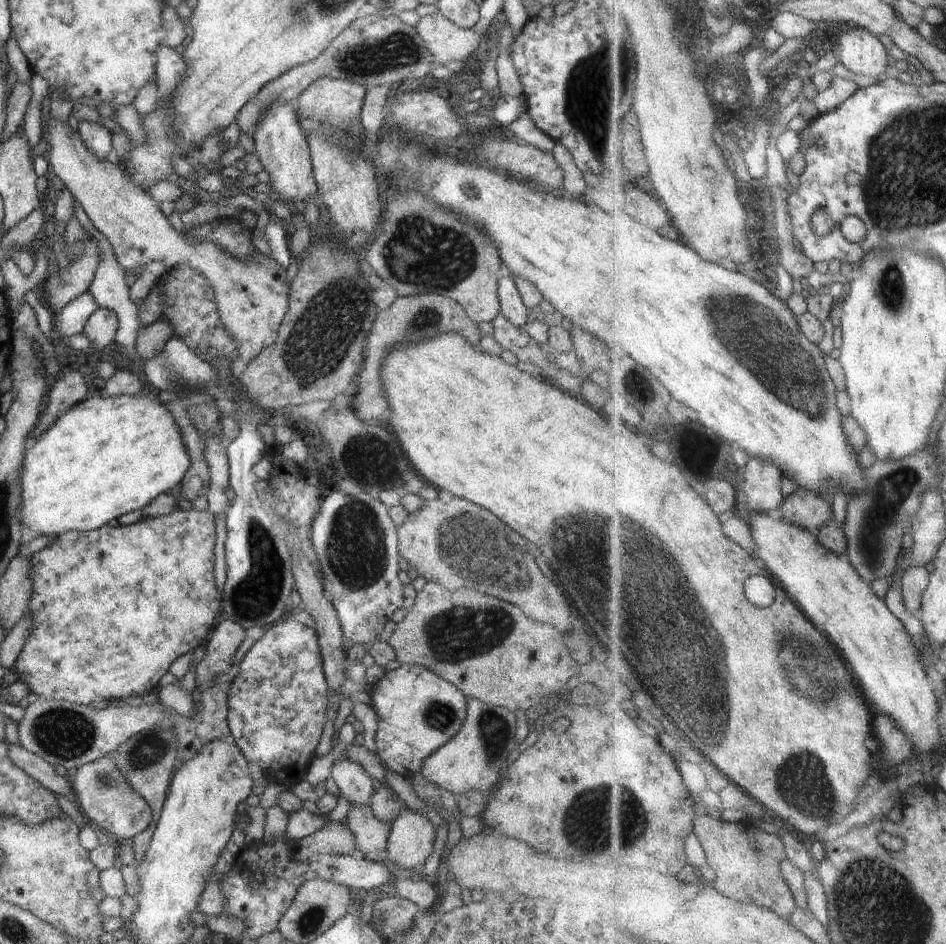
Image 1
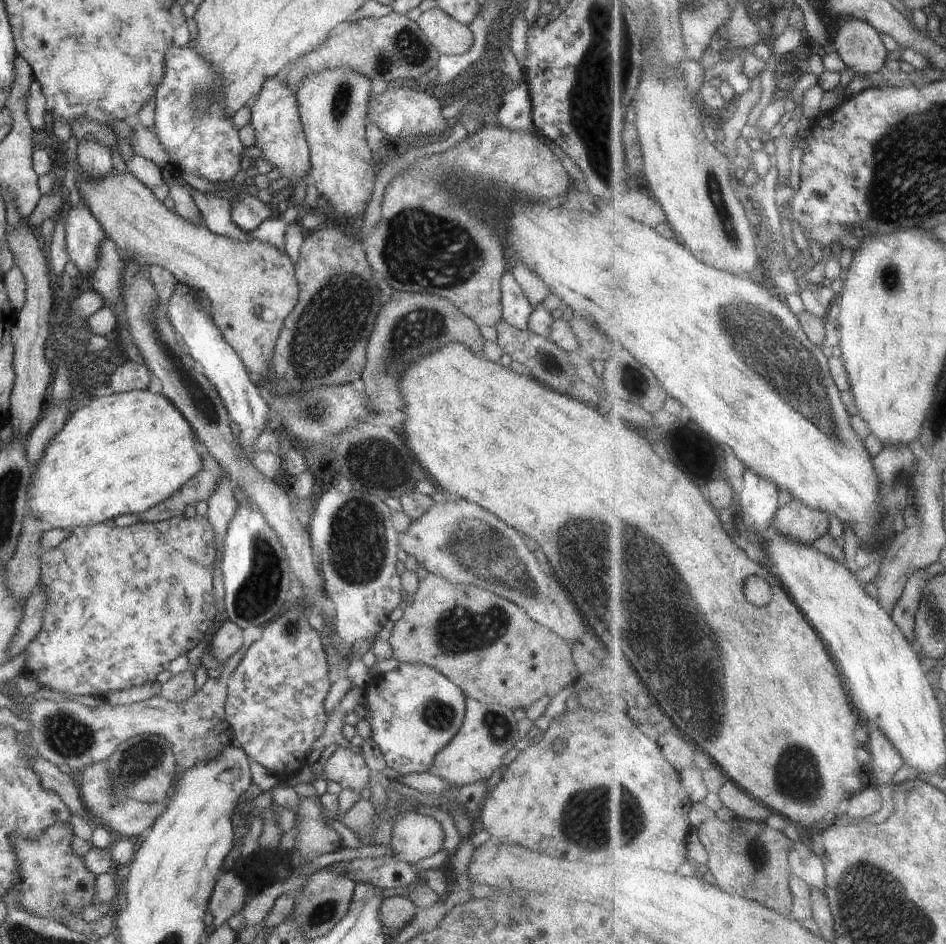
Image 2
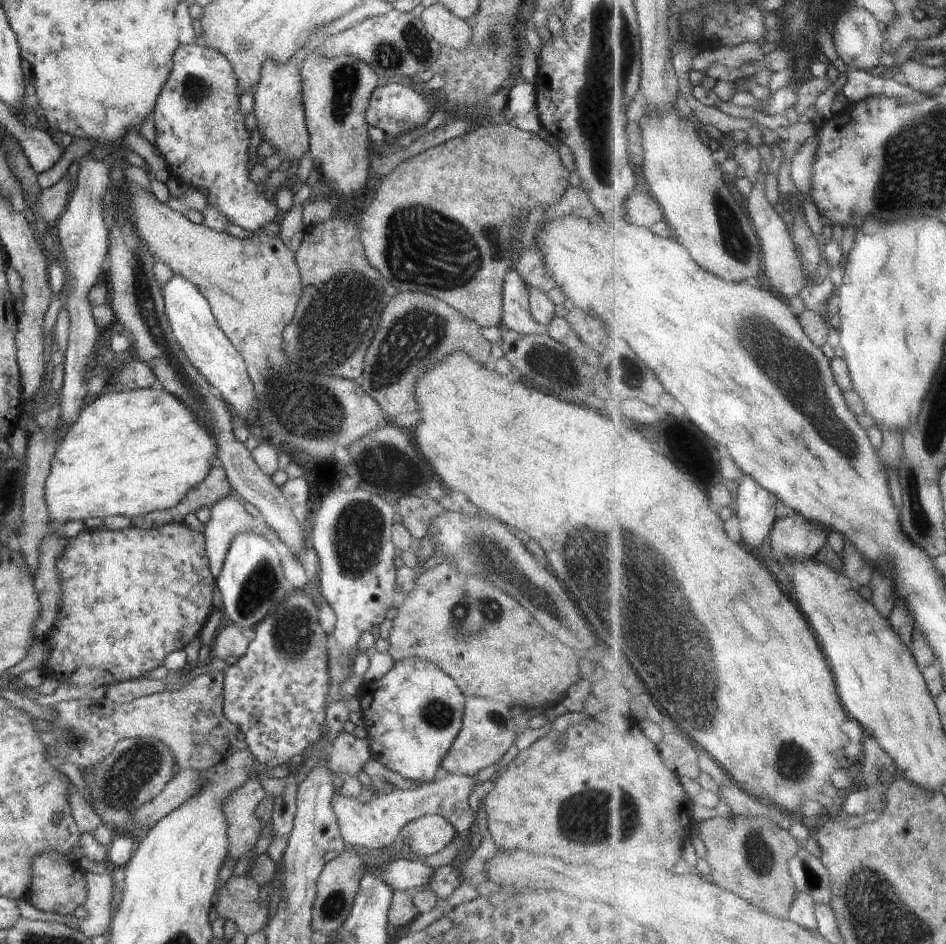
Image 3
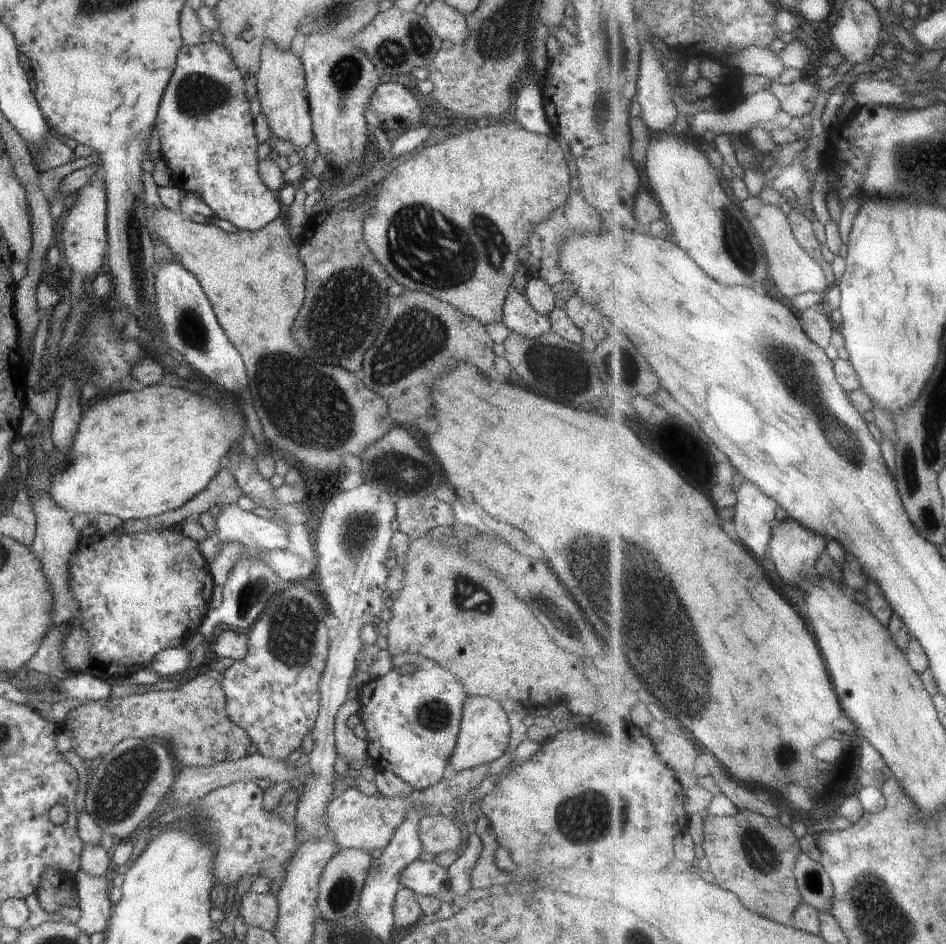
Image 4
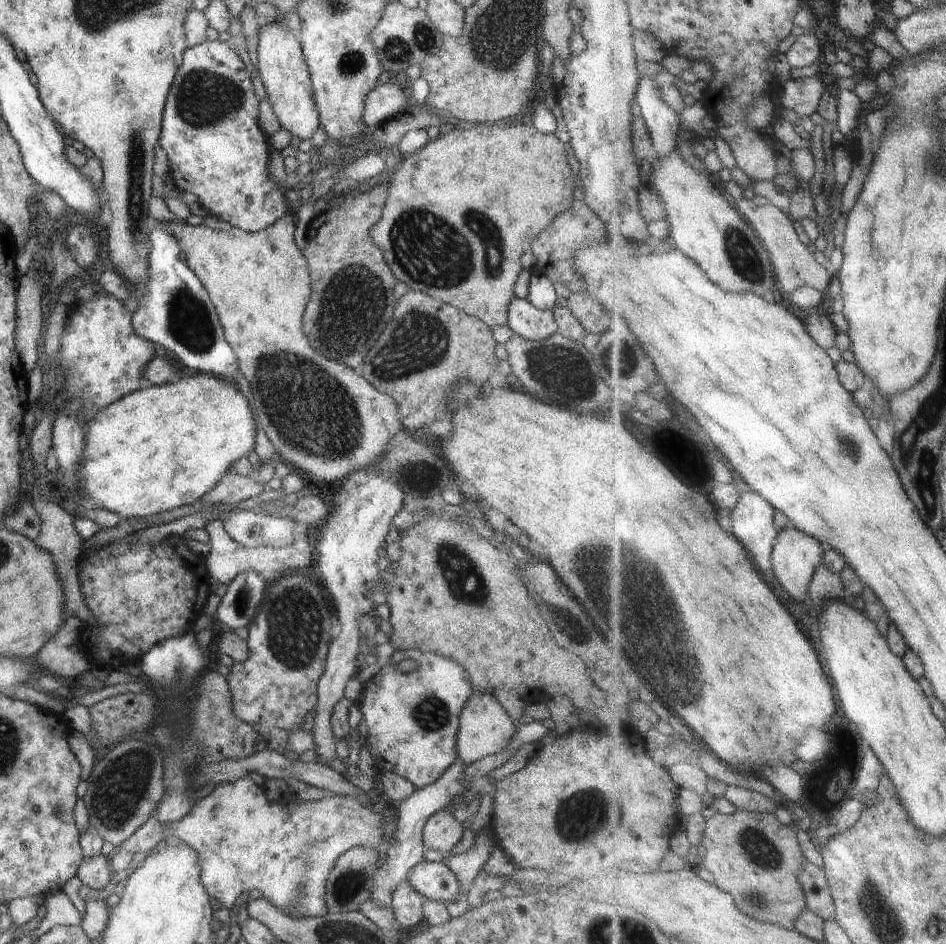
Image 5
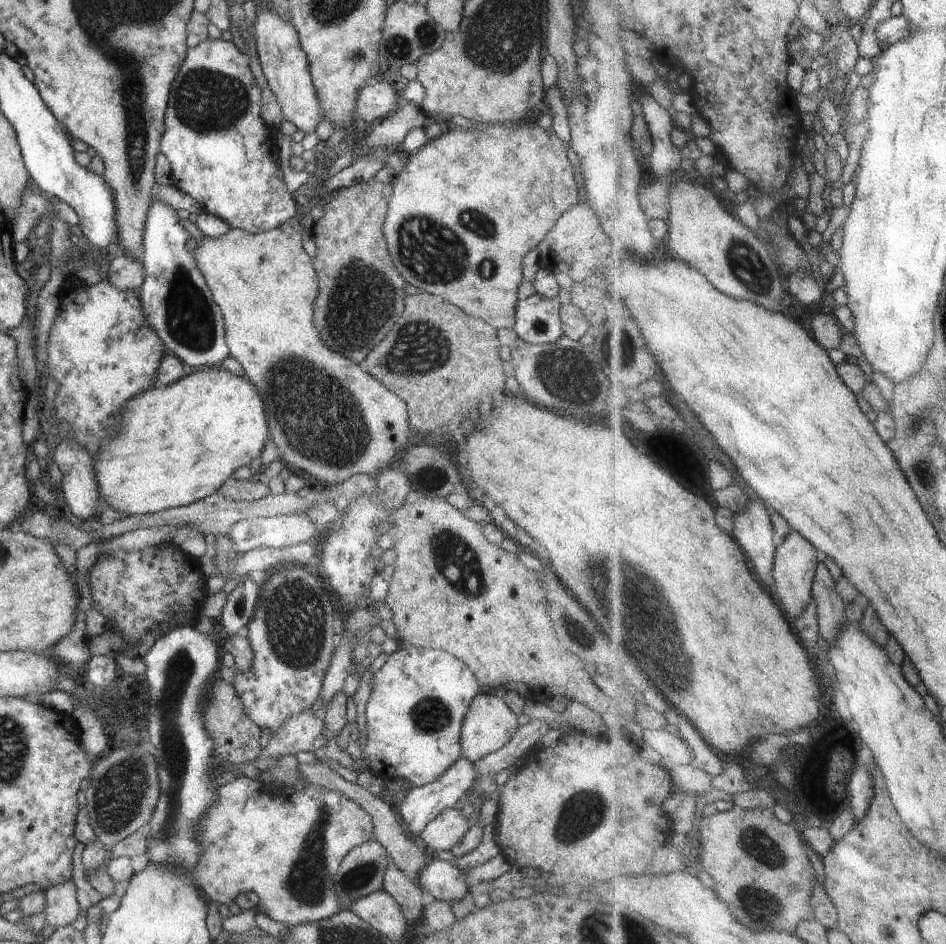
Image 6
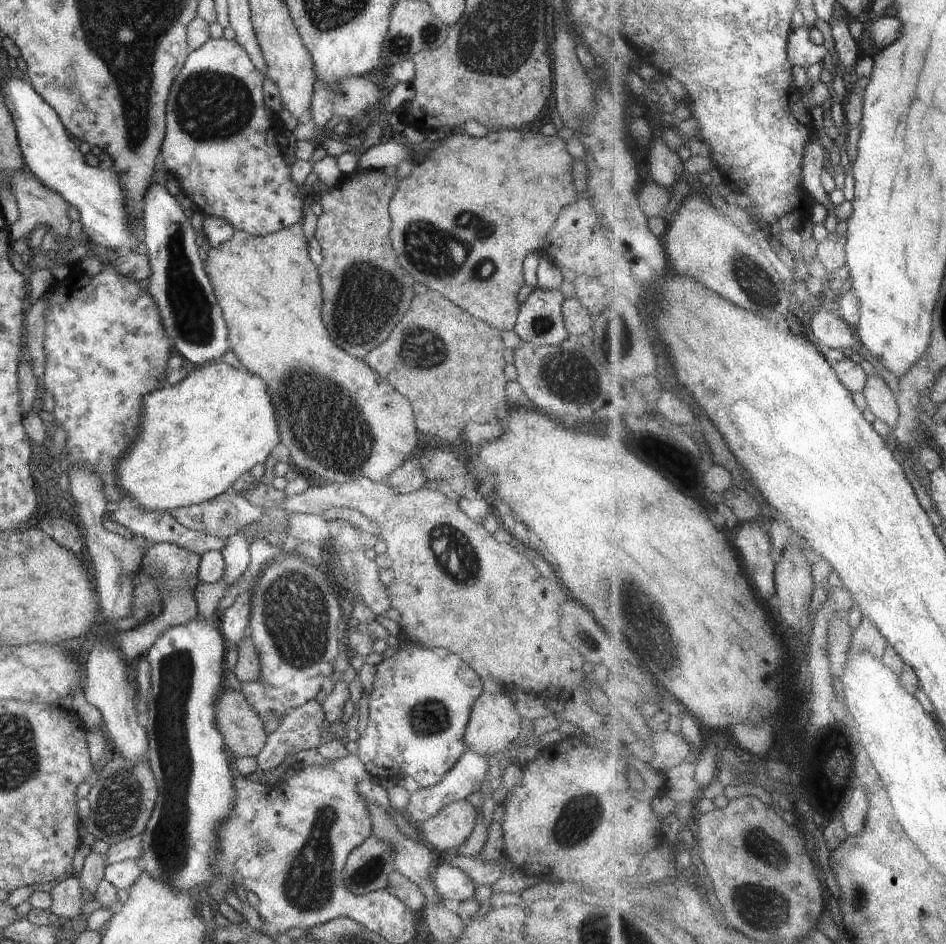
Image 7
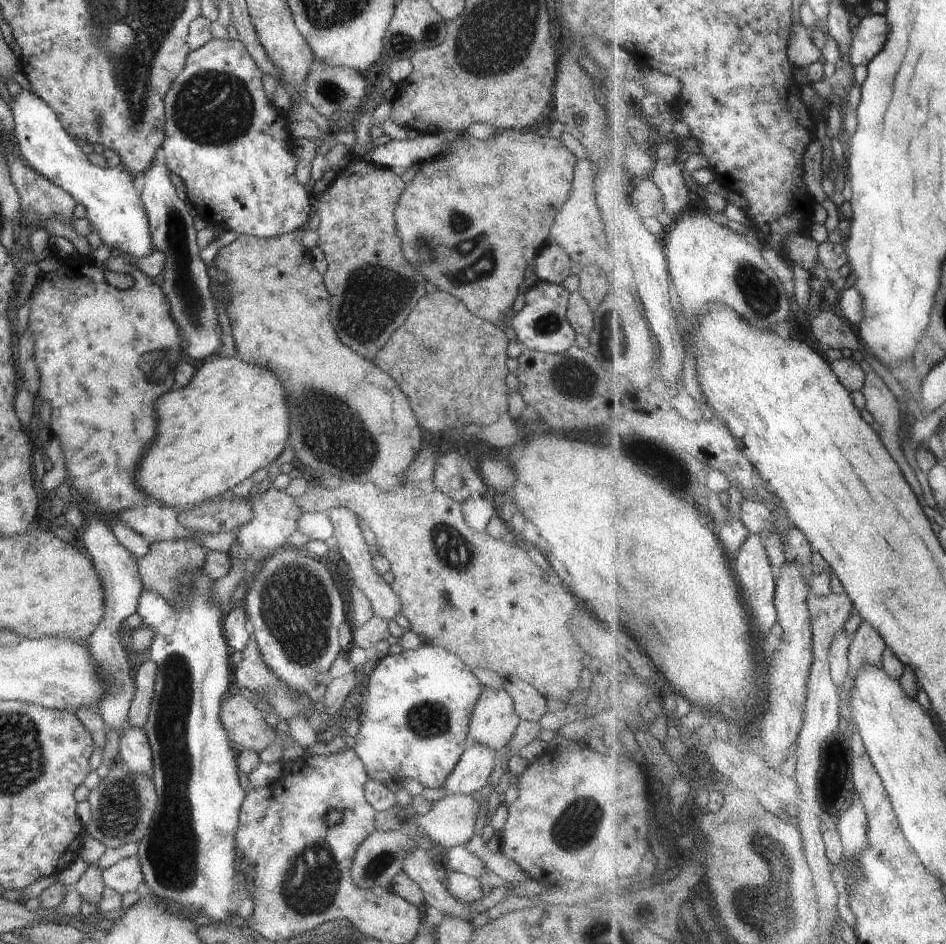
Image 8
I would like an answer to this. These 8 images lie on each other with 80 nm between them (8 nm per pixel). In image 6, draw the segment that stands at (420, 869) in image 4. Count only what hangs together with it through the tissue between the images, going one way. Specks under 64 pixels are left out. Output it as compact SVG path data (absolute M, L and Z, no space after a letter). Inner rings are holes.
M430 858L417 876L418 886L434 896L436 901L460 901L468 892L470 881L456 865L436 858Z

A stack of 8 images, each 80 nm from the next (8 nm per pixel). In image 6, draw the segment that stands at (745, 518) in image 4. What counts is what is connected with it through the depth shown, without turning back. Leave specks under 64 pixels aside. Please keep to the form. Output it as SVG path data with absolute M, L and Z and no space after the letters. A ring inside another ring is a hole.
M760 498L753 500L744 510L735 513L735 528L736 538L752 558L756 572L766 580L773 580L780 542L767 507Z

